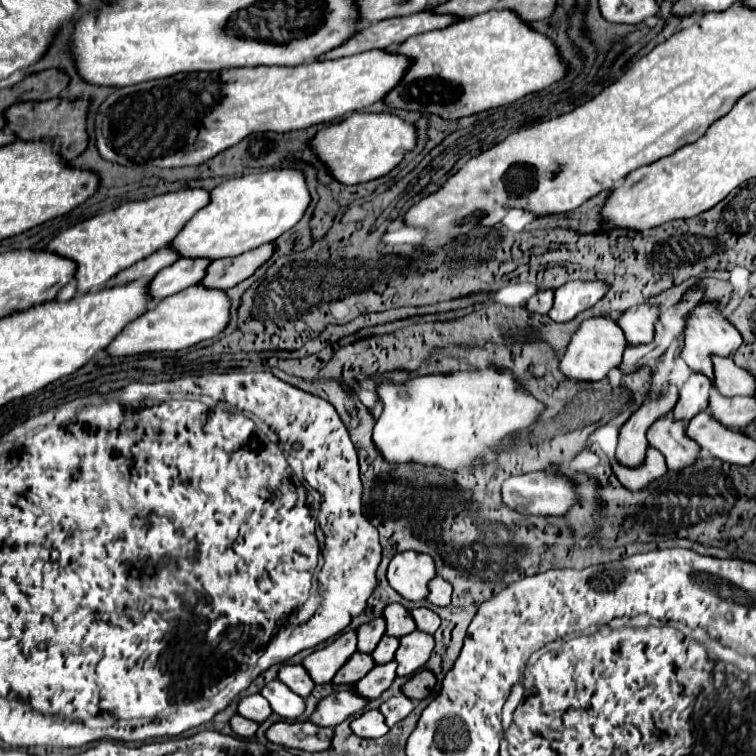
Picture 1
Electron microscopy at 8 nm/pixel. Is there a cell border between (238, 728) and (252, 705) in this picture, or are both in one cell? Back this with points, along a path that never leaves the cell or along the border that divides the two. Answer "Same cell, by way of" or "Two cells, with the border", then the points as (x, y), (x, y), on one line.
Two cells, with the border (238, 713), (241, 716), (248, 718), (249, 720), (253, 720), (253, 722), (260, 723)

